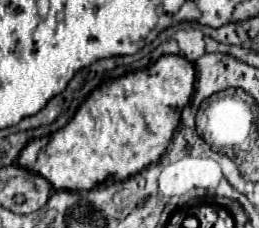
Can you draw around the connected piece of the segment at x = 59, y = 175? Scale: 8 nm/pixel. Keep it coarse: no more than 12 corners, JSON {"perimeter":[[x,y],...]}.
{"perimeter":[[163,55],[93,89],[17,163],[55,189],[129,179],[161,159],[193,63]]}

